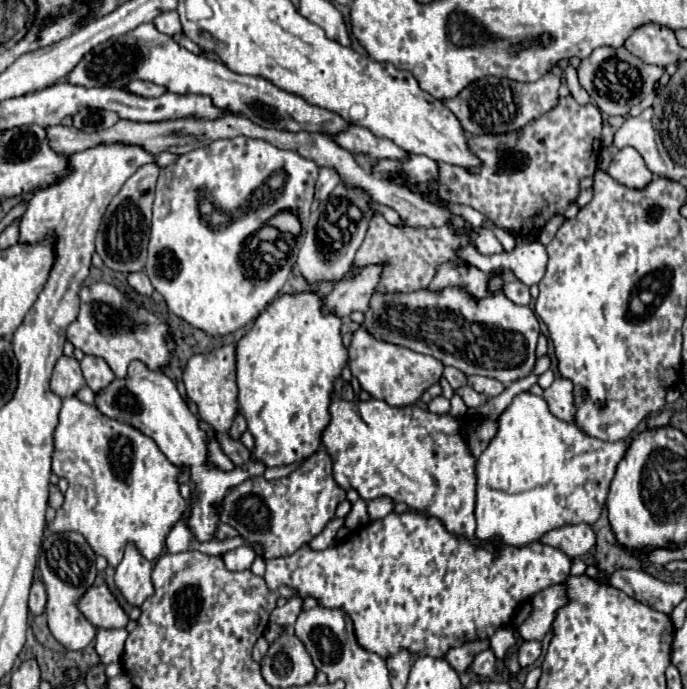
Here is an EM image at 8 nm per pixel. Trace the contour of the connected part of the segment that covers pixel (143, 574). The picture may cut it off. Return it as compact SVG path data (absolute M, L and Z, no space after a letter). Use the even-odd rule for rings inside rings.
M128 544L114 576L116 586L128 604L142 606L142 602L154 594L154 584L150 576L152 576L152 562L144 560L136 552L136 548Z

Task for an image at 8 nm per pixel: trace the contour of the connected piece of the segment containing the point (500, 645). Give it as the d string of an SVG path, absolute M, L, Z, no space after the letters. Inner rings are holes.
M500 628L492 638L490 638L490 648L496 654L498 660L504 660L506 650L516 642L514 638L514 630L512 628Z

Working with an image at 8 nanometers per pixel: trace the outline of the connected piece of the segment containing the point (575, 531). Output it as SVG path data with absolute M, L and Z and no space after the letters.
M578 524L578 526L564 526L552 530L540 542L562 550L570 560L574 560L596 548L596 534L588 524Z

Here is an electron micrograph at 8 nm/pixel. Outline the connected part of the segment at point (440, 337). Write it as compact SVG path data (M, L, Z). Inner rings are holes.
M502 272L490 276L488 292L490 296L474 298L464 286L448 286L438 292L430 288L384 294L374 290L362 328L376 340L432 356L466 376L480 374L510 384L532 372L540 324L528 306L516 306L504 296Z

